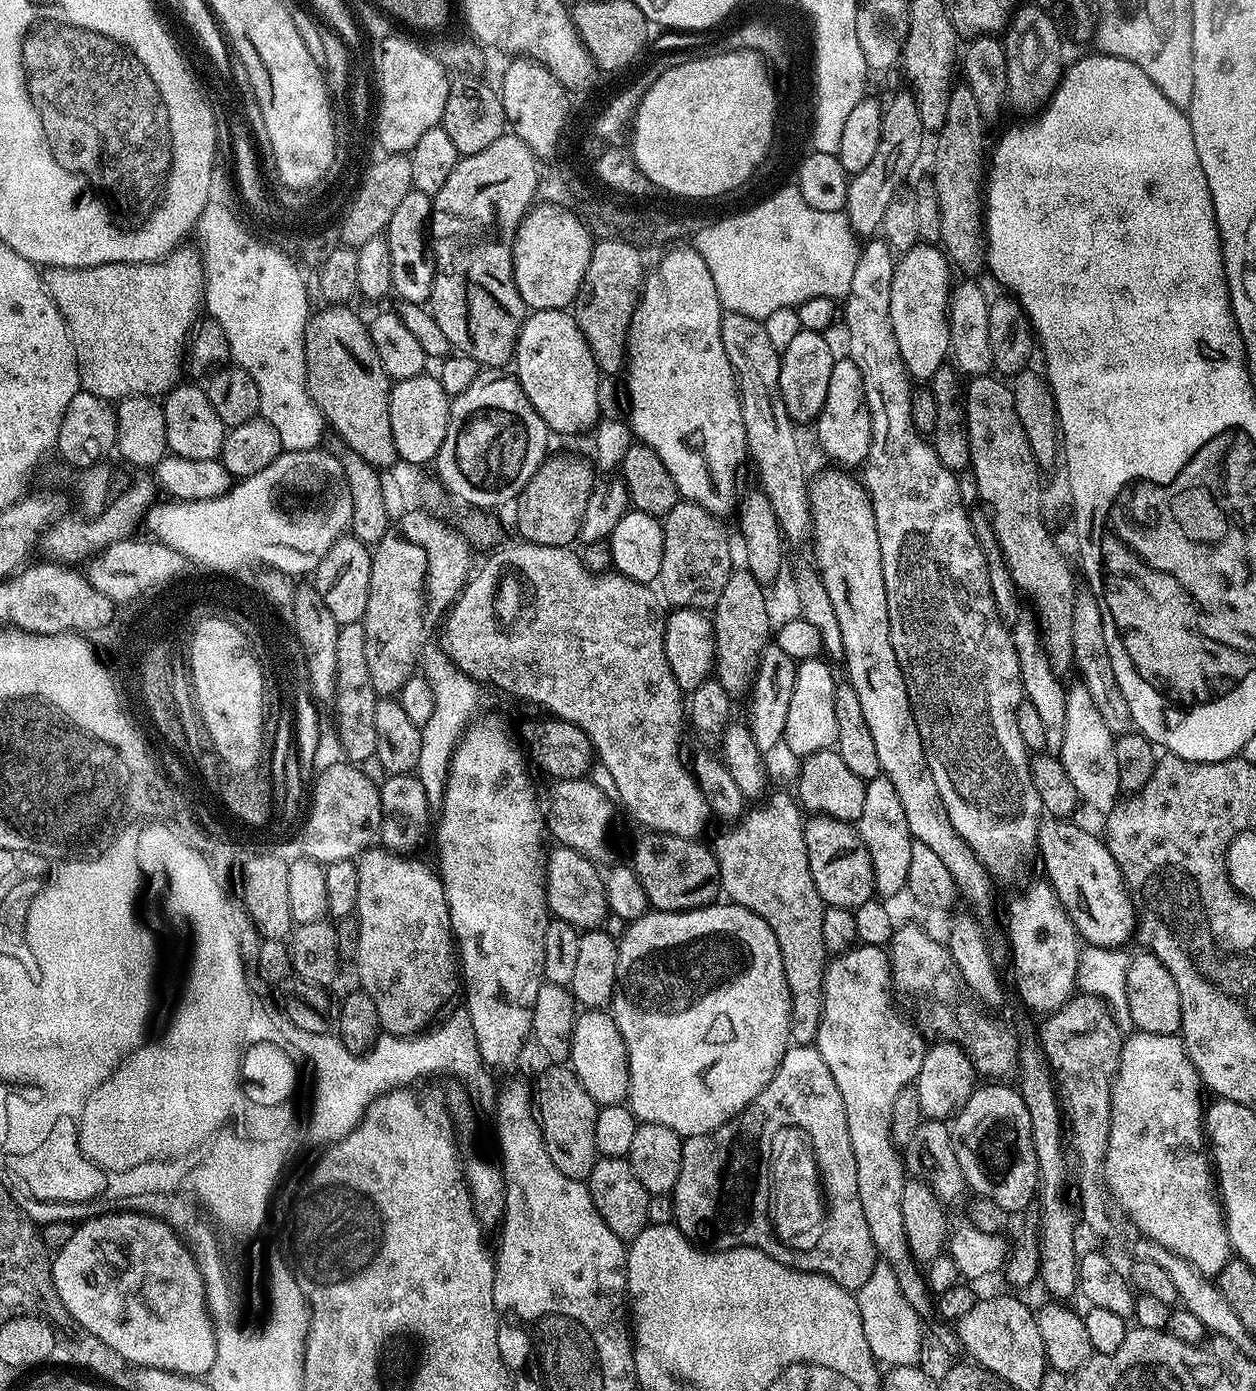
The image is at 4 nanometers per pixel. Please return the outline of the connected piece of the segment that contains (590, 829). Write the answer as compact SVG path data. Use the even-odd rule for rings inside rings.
M591 779L582 780L558 780L551 786L552 797L546 800L546 828L556 839L557 845L569 848L575 852L580 852L589 858L597 858L604 852L604 847L608 844L608 827L612 824L612 800L613 797L603 792L596 784L591 784Z

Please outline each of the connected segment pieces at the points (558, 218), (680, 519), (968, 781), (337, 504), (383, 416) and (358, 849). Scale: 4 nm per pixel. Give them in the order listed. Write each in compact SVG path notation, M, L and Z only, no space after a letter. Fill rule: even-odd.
M547 202L529 207L512 240L514 282L525 309L567 309L582 286L586 266L590 266L593 243L592 233L571 207Z
M681 500L667 512L661 524L663 556L656 584L663 601L673 609L714 608L734 568L726 536L719 526L721 523L696 503Z
M869 239L861 247L858 266L854 266L854 278L850 281L850 290L842 300L842 324L844 320L845 326L848 327L846 356L847 359L854 362L854 366L858 366L859 372L862 373L862 386L866 390L866 402L870 406L872 441L868 458L862 465L862 471L864 471L862 483L868 489L869 498L872 499L872 509L878 526L878 546L882 546L882 578L886 582L886 610L890 622L890 642L894 646L894 654L898 654L898 662L902 666L914 722L918 722L918 734L922 738L928 769L931 770L934 783L938 786L938 794L942 794L942 806L946 806L946 814L950 814L950 822L954 822L954 830L958 830L958 834L962 834L962 838L966 838L970 850L974 850L974 854L978 854L978 858L988 868L988 873L999 883L1001 880L1004 884L1025 883L1024 885L1027 885L1029 883L1028 875L1032 872L1032 860L1034 864L1038 856L1036 839L1045 811L1042 806L1042 798L1038 798L1038 790L1034 790L1029 750L1022 742L1022 734L1018 734L1018 706L1025 703L1018 654L1014 650L1009 625L1005 624L996 609L996 603L990 590L986 558L978 546L978 538L972 529L972 523L968 517L969 509L958 494L956 473L946 466L942 466L942 462L938 462L938 454L912 421L910 406L912 405L914 384L902 362L902 354L898 354L898 341L894 339L894 326L890 322L890 285L894 283L895 269L896 260L893 249L883 239Z
M281 451L280 456L270 462L270 466L266 466L266 470L258 470L258 474L243 477L239 482L233 483L232 489L225 496L213 500L182 500L158 504L148 512L148 528L152 531L149 533L161 544L181 552L185 561L193 565L220 564L222 569L229 569L230 566L246 560L246 550L242 546L250 528L272 528L272 548L286 546L286 540L292 548L304 548L304 573L315 573L326 550L330 550L333 542L349 531L351 522L351 492L341 459L322 451Z
M328 306L324 309L315 311L310 317L307 324L307 332L304 335L304 353L306 354L307 370L307 388L311 394L312 401L320 408L324 416L327 427L332 428L338 435L344 439L344 448L349 452L360 455L366 463L377 470L388 470L393 467L392 463L397 463L396 447L394 446L394 430L390 430L390 402L389 394L391 392L392 380L382 368L381 359L378 358L377 351L374 348L373 340L369 336L367 323L361 321L359 316L354 314L348 306Z
M351 762L332 764L320 777L312 792L312 821L308 826L307 844L313 856L338 862L359 857L377 843L382 822L380 789L366 778L362 769Z

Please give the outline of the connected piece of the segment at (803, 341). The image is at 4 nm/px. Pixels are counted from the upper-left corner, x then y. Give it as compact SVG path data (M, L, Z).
M800 329L792 341L781 349L779 392L786 414L797 425L811 425L825 405L827 387L830 386L831 371L836 353L823 333Z

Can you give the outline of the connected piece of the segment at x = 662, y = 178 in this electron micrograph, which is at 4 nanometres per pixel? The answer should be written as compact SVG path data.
M713 51L712 54L716 60L707 60L700 54L690 62L684 62L684 68L669 70L668 76L663 76L660 84L655 84L642 98L631 129L630 156L636 167L652 186L660 187L664 192L675 192L674 196L678 198L707 200L735 193L735 188L742 187L752 175L757 175L756 160L760 160L764 144L768 144L773 93L760 59L748 56L748 52L721 56Z

